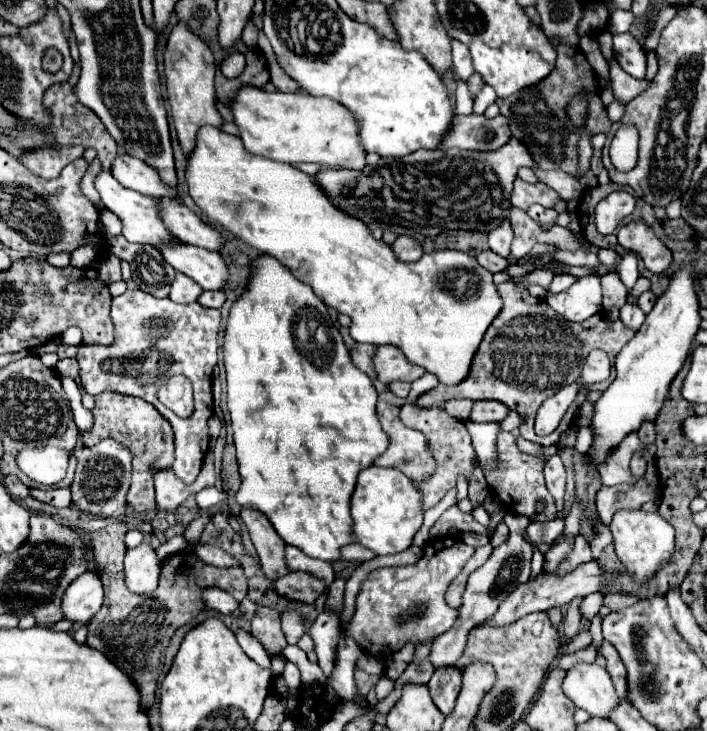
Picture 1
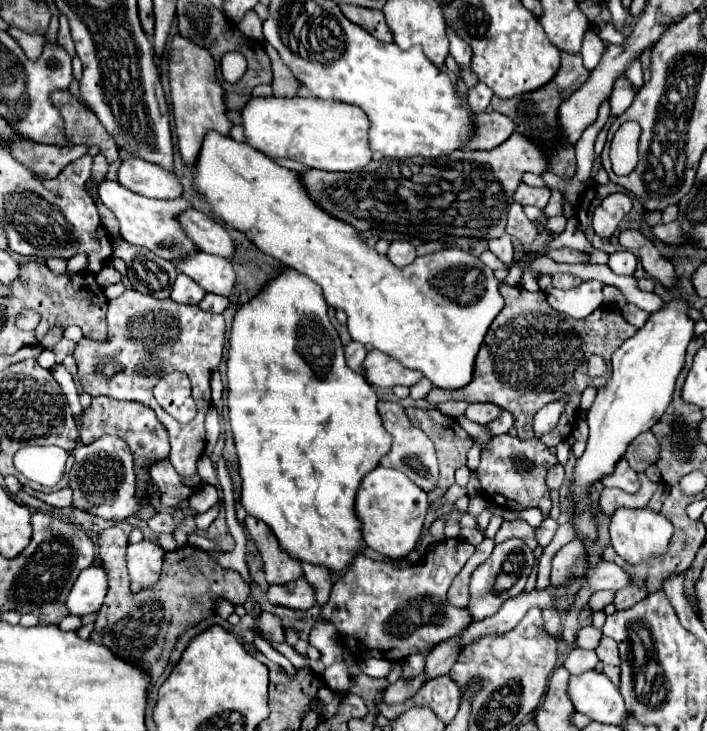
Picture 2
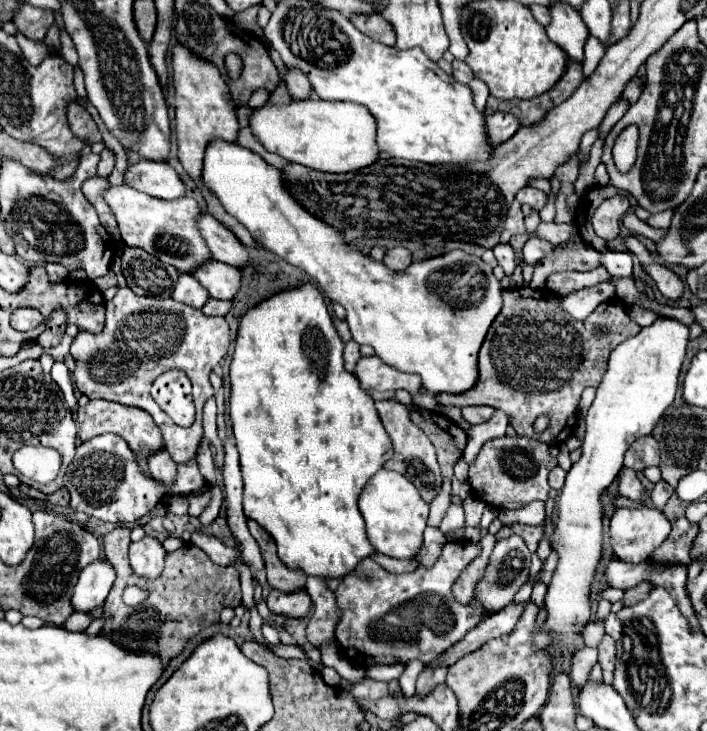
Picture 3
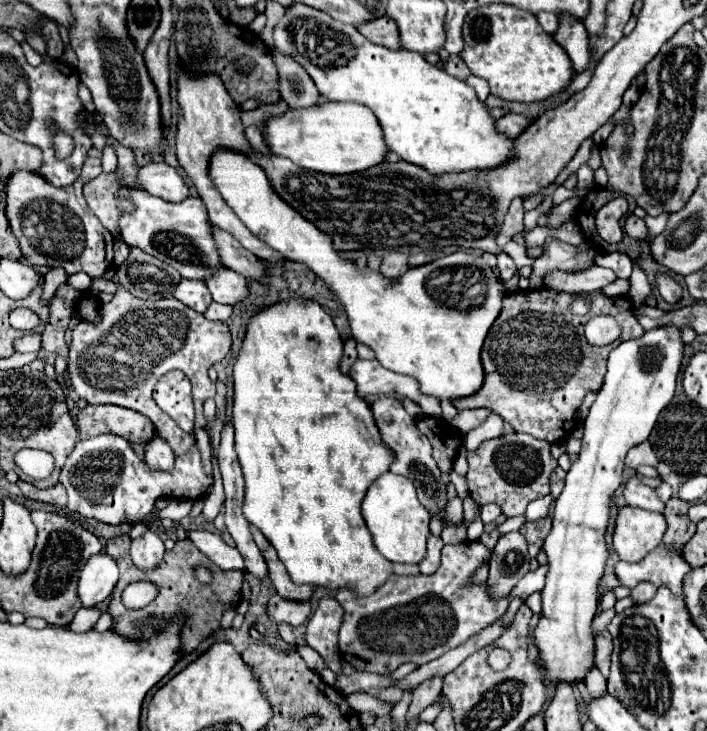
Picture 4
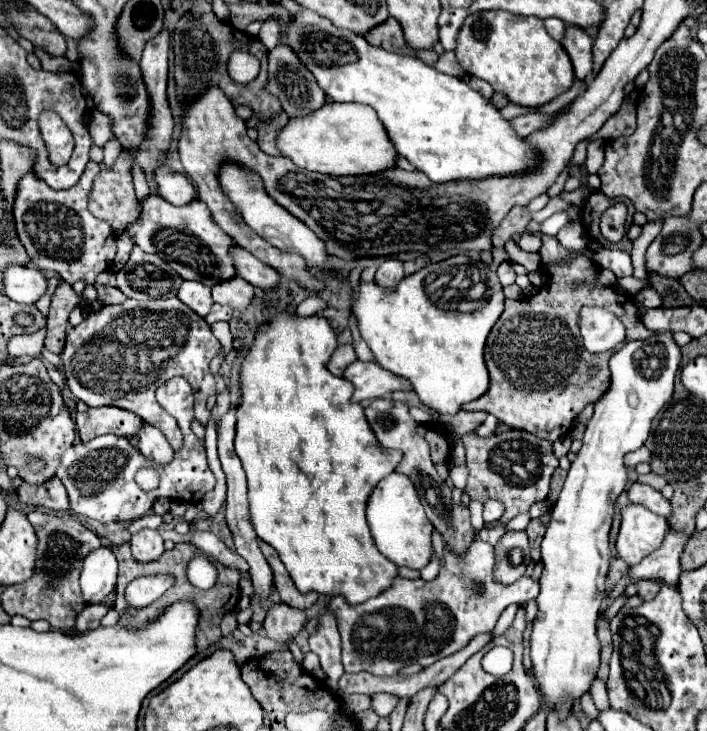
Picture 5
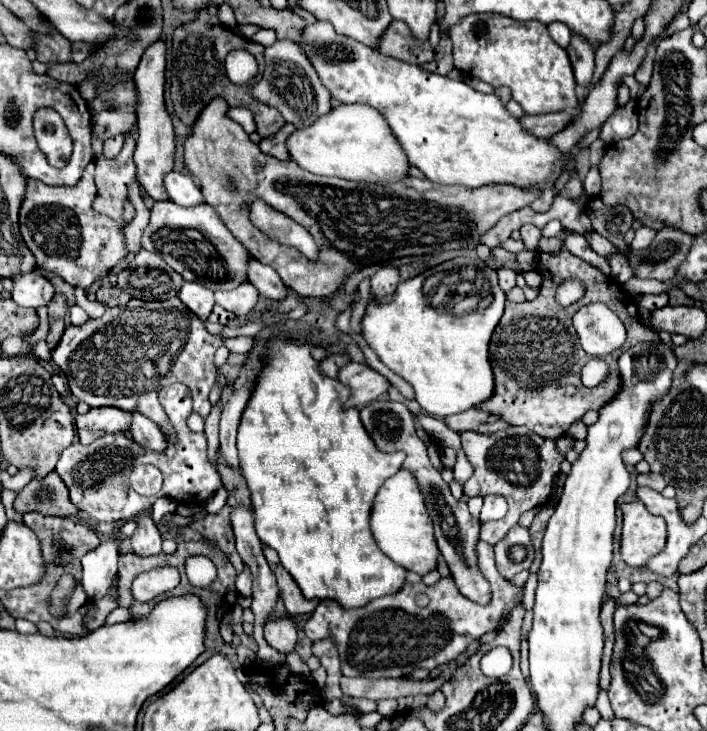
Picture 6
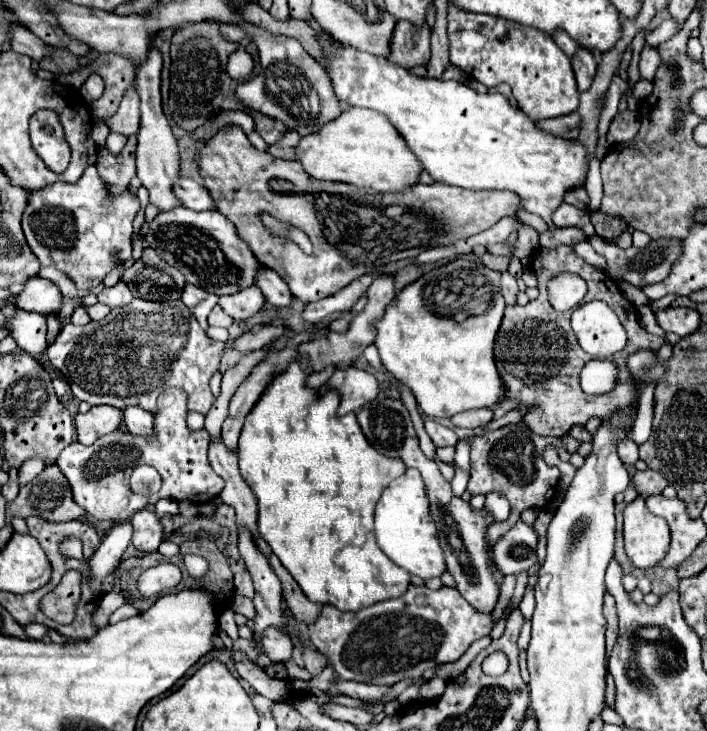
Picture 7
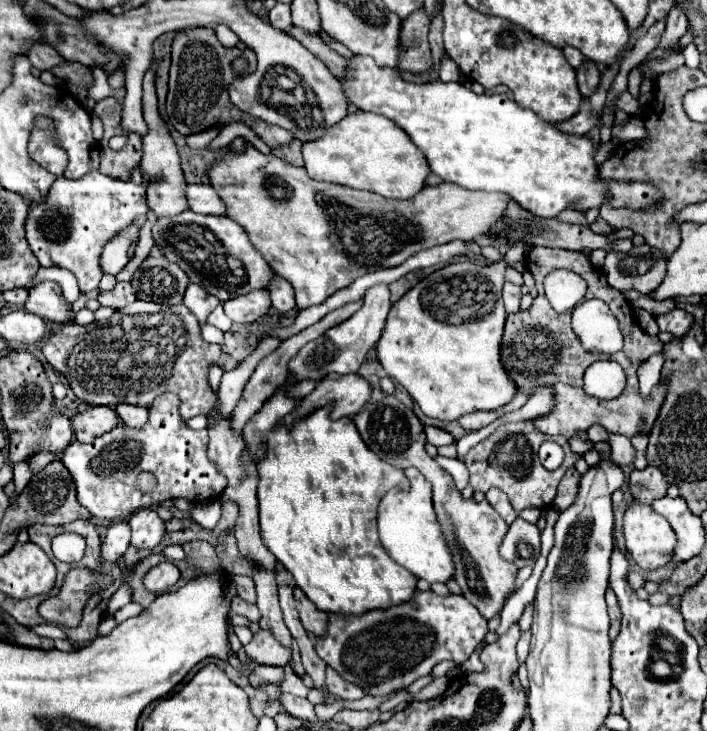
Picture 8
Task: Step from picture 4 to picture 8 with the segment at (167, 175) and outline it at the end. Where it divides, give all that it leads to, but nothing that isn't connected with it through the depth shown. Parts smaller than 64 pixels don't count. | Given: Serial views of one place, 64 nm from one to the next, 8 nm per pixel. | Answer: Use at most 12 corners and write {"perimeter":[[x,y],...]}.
{"perimeter":[[188,186],[188,204],[196,214],[228,216],[212,186]]}

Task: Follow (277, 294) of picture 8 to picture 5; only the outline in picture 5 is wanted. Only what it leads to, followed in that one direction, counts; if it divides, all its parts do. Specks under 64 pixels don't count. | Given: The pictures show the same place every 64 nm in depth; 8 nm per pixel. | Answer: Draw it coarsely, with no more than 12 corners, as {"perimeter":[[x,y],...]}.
{"perimeter":[[232,250],[236,272],[256,288],[276,290],[280,276],[248,250]]}

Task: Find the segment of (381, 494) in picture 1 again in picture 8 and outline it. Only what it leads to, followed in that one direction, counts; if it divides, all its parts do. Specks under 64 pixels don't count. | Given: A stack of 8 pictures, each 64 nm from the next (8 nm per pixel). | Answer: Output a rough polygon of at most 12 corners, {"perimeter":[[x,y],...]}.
{"perimeter":[[408,468],[410,492],[378,506],[390,558],[428,582],[456,570],[432,484]]}

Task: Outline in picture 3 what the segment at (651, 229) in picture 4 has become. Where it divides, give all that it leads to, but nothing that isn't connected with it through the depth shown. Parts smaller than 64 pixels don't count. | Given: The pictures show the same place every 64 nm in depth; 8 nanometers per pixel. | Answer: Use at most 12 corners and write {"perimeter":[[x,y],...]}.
{"perimeter":[[660,212],[648,218],[652,228],[666,230],[672,222],[672,212]]}

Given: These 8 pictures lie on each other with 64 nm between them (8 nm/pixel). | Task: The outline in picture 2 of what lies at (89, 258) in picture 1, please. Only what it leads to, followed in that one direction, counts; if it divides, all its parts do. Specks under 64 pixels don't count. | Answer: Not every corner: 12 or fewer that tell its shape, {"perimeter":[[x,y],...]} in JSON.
{"perimeter":[[84,253],[76,254],[67,262],[69,272],[82,272],[88,265]]}

